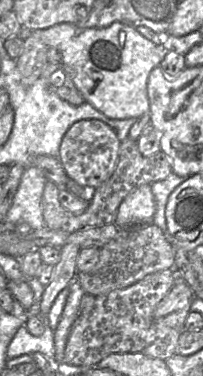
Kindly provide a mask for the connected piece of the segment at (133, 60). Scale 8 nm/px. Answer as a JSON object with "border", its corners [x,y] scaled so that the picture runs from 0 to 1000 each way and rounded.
{"border":[[[562,59],[517,74],[404,74],[379,64],[300,61],[232,77],[113,80],[84,98],[118,106],[133,93],[177,98],[241,128],[281,128],[305,141],[300,168],[419,269],[532,314],[680,316],[734,301],[729,207],[754,181],[788,173],[813,141],[833,136],[719,104],[665,72],[601,59]]]}

